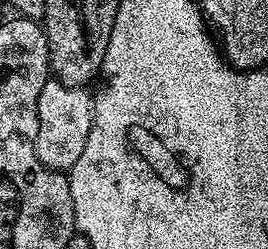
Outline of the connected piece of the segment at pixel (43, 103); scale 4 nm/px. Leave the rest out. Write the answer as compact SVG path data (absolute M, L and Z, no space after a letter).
M55 78L45 83L43 90L39 90L39 102L37 103L37 133L35 134L35 154L43 166L47 166L56 172L68 173L70 168L79 162L83 155L83 146L87 146L87 134L91 134L91 122L93 121L94 97L85 93L84 87L72 88Z

